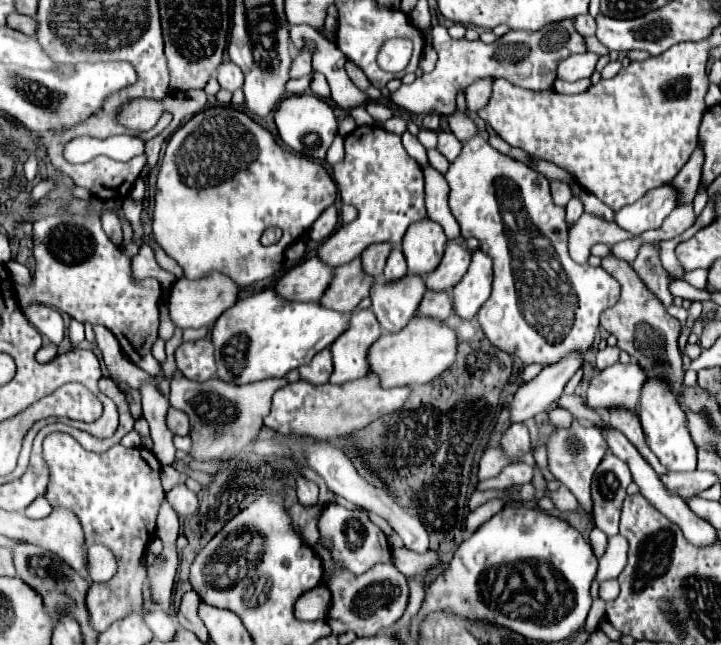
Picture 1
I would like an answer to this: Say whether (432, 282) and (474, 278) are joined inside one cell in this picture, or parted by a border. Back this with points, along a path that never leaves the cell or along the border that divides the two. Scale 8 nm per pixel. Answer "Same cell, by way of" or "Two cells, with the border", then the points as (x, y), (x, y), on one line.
Two cells, with the border (451, 291), (468, 271), (473, 252)

